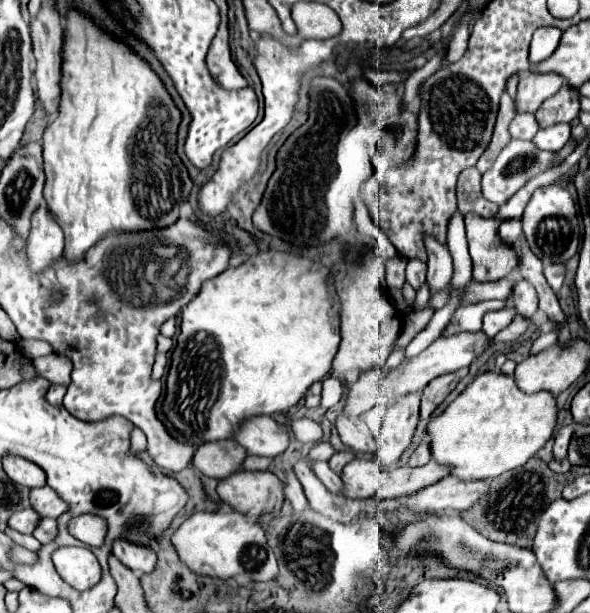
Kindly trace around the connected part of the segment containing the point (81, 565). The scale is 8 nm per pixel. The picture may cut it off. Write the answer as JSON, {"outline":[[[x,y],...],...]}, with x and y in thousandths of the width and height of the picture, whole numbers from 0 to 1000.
{"outline":[[[103,892],[88,905],[88,915],[98,936],[132,962],[149,962],[169,946],[169,920],[149,894]]]}

